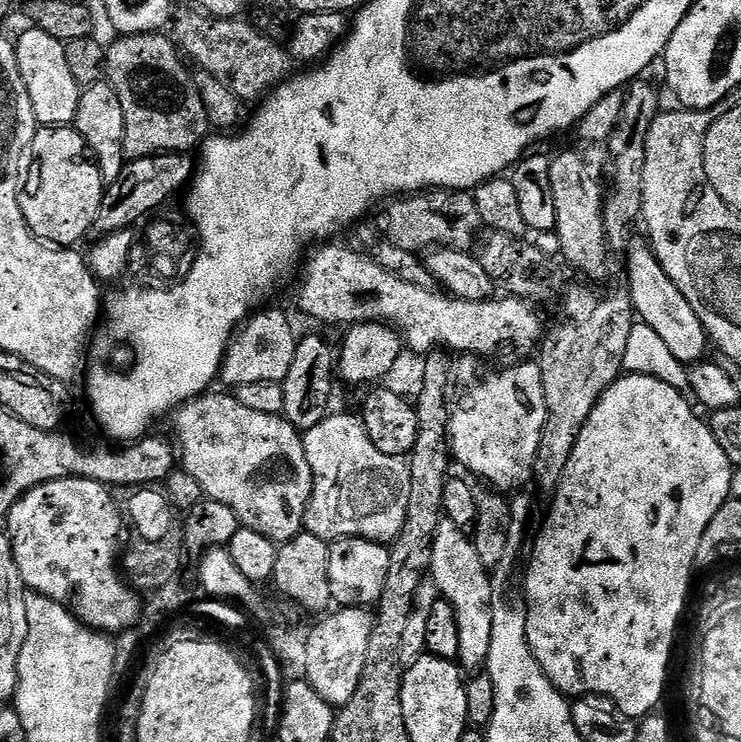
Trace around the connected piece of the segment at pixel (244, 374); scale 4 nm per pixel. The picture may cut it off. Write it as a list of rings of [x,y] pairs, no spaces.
[[[264,311],[249,315],[243,327],[233,336],[228,353],[224,356],[224,365],[220,368],[221,381],[225,380],[236,388],[252,388],[255,384],[280,386],[284,383],[294,363],[298,335],[286,313]]]

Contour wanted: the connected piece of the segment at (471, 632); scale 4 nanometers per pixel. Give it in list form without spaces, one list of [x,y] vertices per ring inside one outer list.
[[[447,518],[440,524],[434,538],[430,580],[437,593],[454,606],[458,614],[458,654],[456,660],[461,669],[483,669],[488,663],[490,642],[494,634],[494,595],[490,572],[484,568],[473,544],[473,537],[465,529],[456,528]]]

